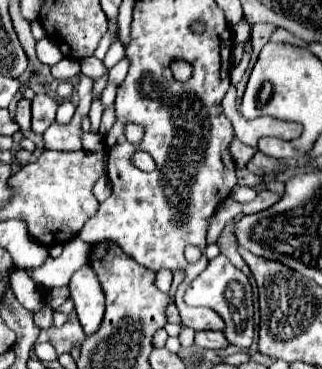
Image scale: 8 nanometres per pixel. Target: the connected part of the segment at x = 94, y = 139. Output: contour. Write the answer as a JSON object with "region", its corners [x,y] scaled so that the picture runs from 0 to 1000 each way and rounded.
{"region":[[[255,363],[261,407],[267,412],[317,412],[323,407],[323,374],[311,363]]]}

